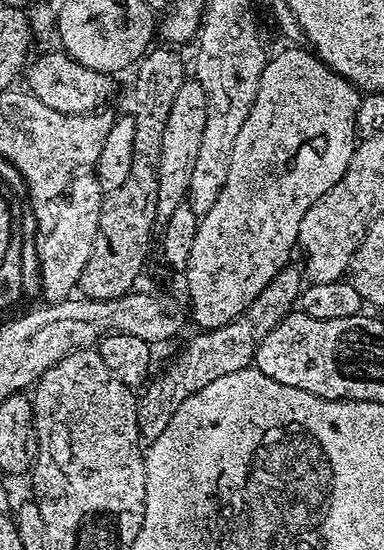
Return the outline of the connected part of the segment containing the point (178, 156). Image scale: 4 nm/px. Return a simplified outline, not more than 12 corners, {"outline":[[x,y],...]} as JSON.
{"outline":[[185,80],[173,99],[156,219],[187,201],[205,128],[205,88]]}

